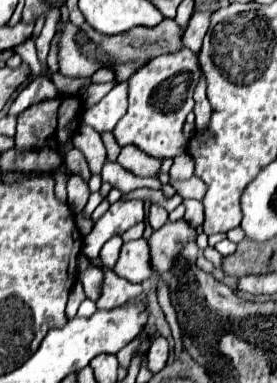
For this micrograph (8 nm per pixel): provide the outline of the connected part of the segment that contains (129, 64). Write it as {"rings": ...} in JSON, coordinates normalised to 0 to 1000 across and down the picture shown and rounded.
{"rings":[[[592,47],[570,68],[549,68],[549,73],[491,68],[484,78],[462,78],[455,89],[412,89],[412,94],[354,89],[310,57],[296,68],[267,68],[260,57],[224,63],[224,52],[209,52],[202,84],[209,78],[224,78],[217,110],[209,110],[209,172],[217,172],[217,193],[253,204],[274,204],[274,198],[310,204],[310,198],[332,198],[354,178],[404,167],[419,178],[426,214],[448,214],[498,178],[513,178],[534,157],[563,151],[570,141],[606,141],[657,125],[650,115],[657,78],[621,47]]]}

